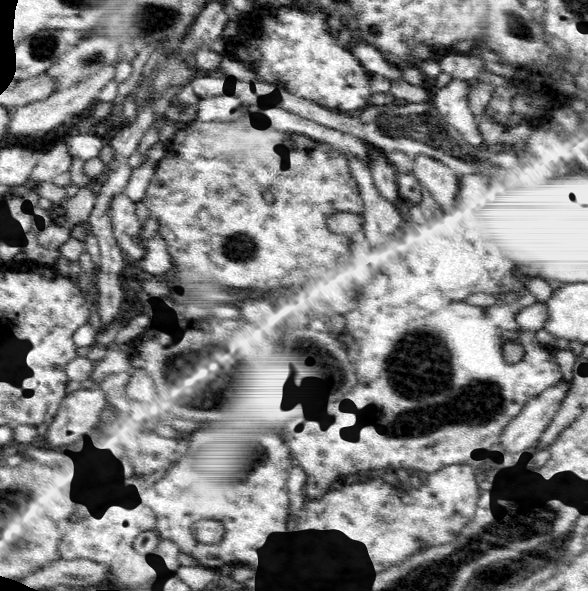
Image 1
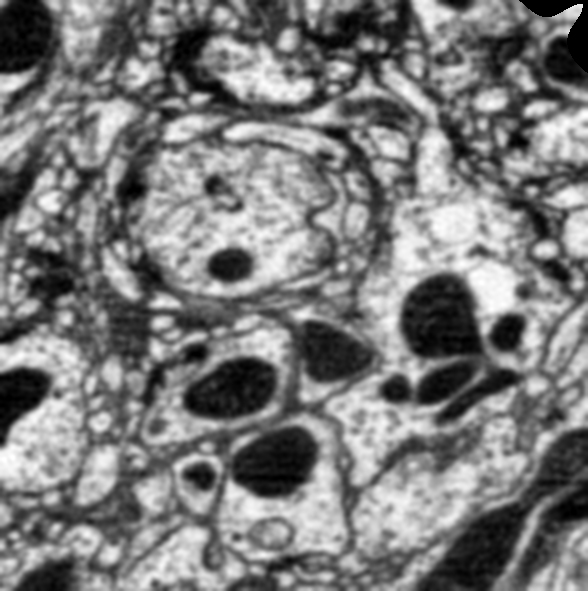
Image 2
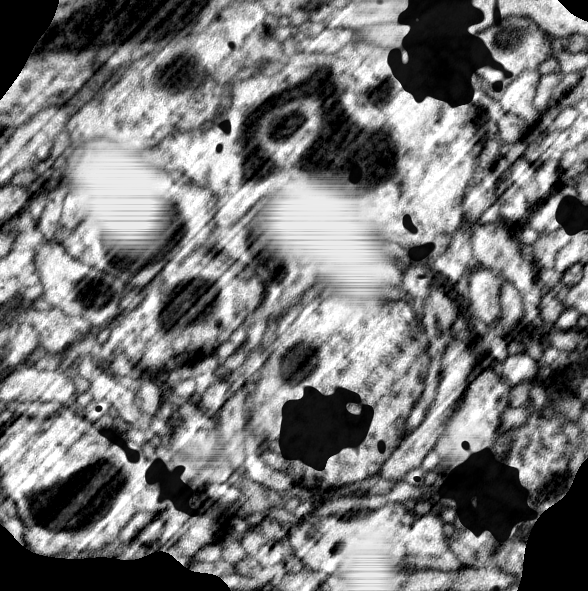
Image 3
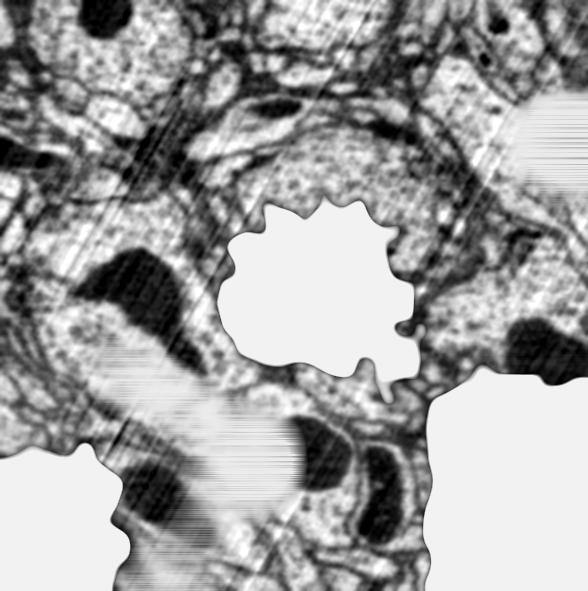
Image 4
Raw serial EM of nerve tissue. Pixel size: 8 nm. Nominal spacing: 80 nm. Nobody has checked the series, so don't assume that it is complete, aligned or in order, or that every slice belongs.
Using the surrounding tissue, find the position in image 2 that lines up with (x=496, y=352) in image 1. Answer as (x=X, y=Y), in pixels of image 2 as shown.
(x=509, y=297)

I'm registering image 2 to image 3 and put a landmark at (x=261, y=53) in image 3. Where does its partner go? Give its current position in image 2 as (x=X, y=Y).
(x=492, y=438)

